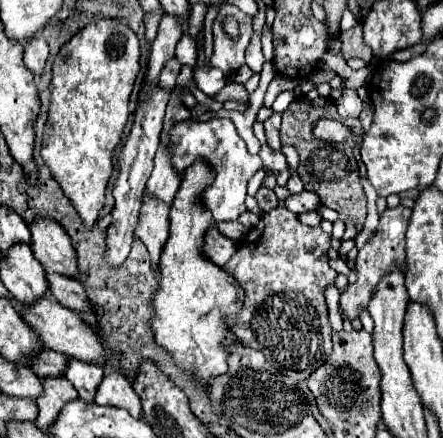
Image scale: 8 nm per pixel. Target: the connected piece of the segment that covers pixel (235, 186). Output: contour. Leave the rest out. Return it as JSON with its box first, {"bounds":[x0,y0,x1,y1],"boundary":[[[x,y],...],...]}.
{"bounds":[172,118,263,222],"boundary":[[[212,118],[208,122],[184,120],[180,126],[172,128],[172,164],[182,174],[196,158],[204,158],[218,172],[214,184],[202,194],[206,208],[212,212],[216,222],[236,220],[246,210],[246,186],[248,180],[263,167],[260,156],[252,156],[246,150],[246,142],[240,138],[234,122],[230,118]]]}

